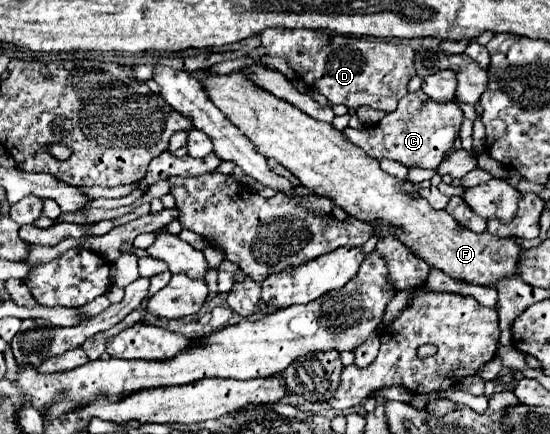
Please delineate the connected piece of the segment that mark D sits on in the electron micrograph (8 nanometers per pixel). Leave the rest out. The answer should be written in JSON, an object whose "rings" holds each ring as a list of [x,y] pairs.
{"rings":[[[269,28],[259,34],[263,48],[269,56],[279,56],[289,62],[289,66],[313,88],[317,88],[331,104],[343,104],[347,108],[371,106],[383,112],[393,112],[397,102],[407,94],[407,82],[415,76],[413,68],[413,50],[401,42],[377,40],[377,38],[357,38],[357,36],[339,36],[339,34],[323,34],[317,30],[285,30],[285,28]]]}

